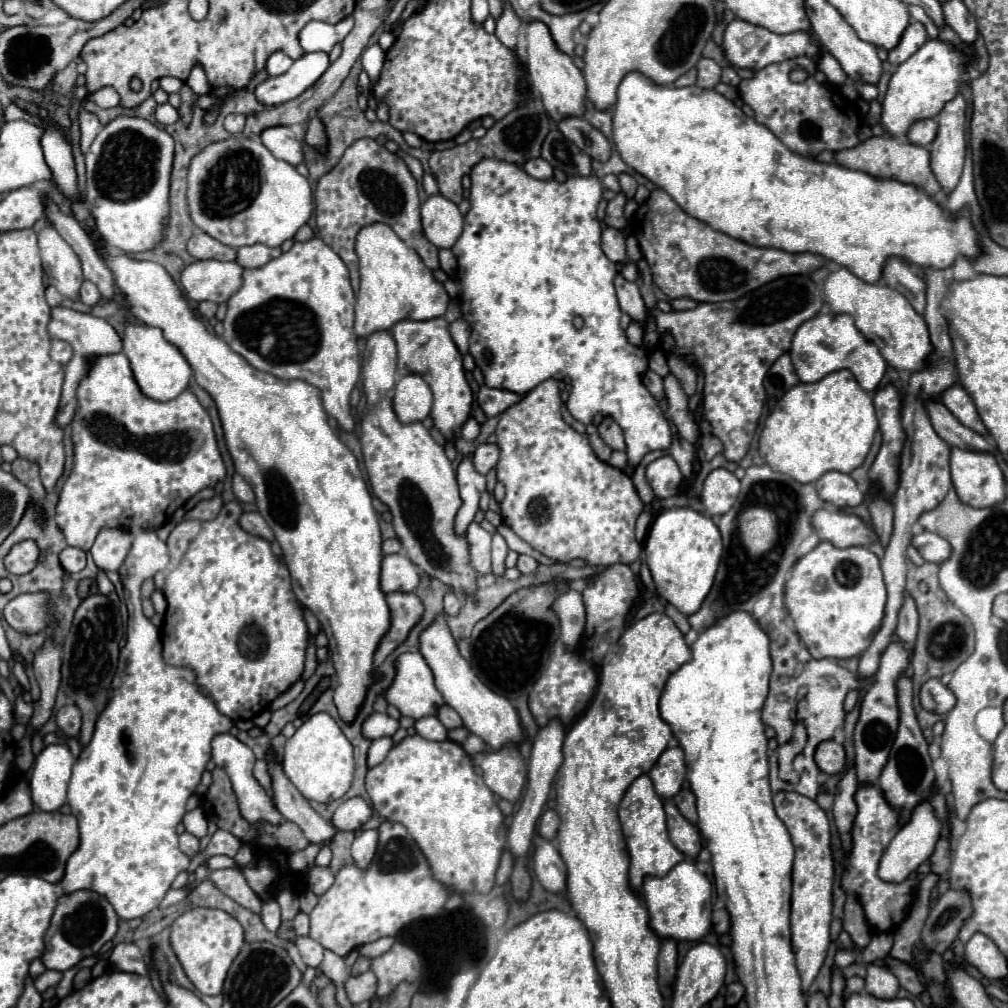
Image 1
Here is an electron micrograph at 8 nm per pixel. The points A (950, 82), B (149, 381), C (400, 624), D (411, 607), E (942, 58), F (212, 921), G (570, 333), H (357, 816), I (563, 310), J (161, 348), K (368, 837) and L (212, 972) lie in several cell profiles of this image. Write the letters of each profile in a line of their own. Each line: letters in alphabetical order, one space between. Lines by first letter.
A E
B J
C D
F L
G I
H
K

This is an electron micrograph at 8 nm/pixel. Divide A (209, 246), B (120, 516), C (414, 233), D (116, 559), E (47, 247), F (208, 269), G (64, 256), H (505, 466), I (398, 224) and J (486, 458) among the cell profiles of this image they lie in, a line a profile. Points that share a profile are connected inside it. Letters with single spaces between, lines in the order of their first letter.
A
B
C I
D
E G
F
H
J

